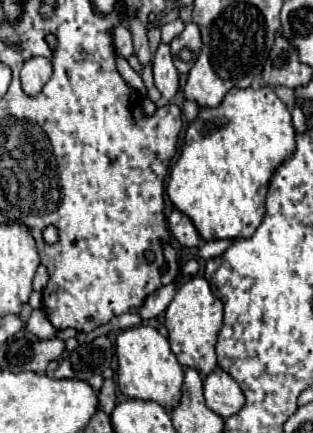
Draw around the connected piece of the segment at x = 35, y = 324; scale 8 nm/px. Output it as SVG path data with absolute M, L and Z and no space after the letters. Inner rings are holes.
M33 310L33 314L31 314L29 324L27 324L25 330L29 330L31 334L35 334L35 336L39 336L39 338L43 338L43 340L53 338L55 332L57 332L43 310Z

